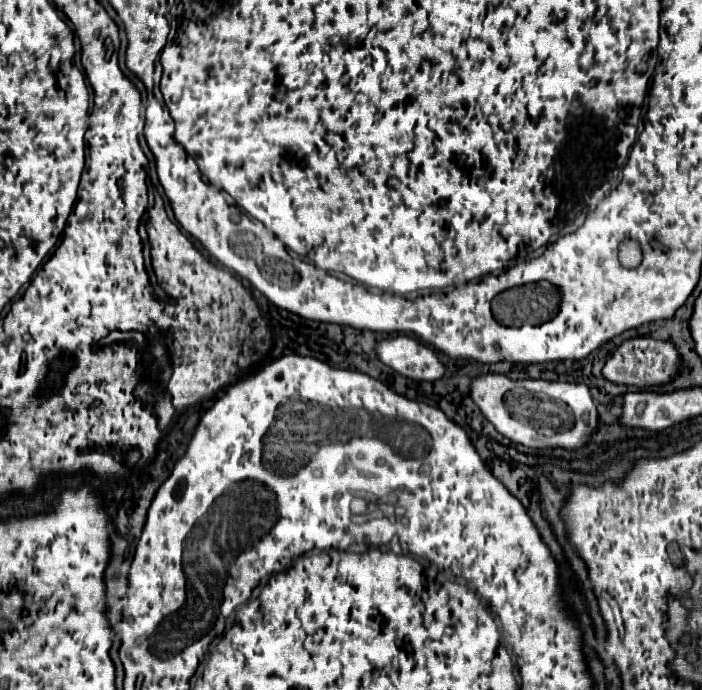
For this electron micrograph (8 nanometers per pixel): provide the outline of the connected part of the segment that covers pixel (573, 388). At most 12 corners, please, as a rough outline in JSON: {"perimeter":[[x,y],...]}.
{"perimeter":[[489,372],[469,396],[527,448],[579,448],[599,420],[589,386]]}

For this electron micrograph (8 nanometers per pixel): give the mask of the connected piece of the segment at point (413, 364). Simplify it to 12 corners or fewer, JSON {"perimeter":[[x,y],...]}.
{"perimeter":[[403,334],[379,340],[385,366],[413,380],[437,380],[445,366]]}

